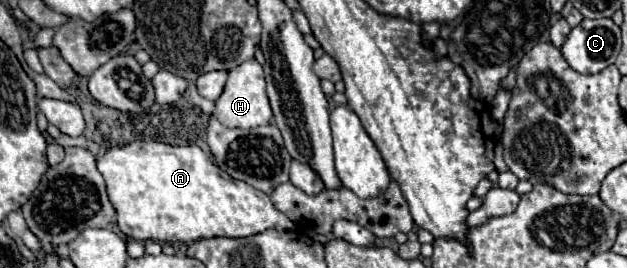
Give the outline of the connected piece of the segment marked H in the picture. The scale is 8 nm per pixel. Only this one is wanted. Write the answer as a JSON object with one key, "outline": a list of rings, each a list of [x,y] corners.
{"outline":[[[247,60],[229,72],[223,94],[215,100],[215,116],[227,128],[257,128],[271,122],[273,112],[265,92],[265,74],[257,60]]]}

